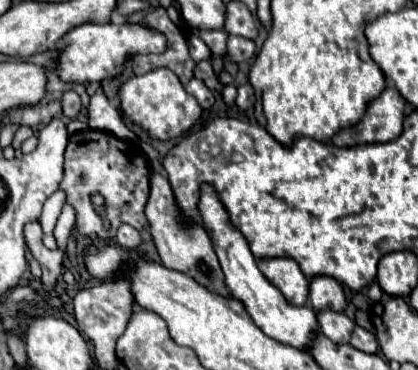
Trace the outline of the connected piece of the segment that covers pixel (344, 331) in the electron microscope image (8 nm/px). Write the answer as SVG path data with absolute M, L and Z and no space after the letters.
M320 309L316 311L318 323L322 333L332 339L334 343L348 343L350 333L354 331L354 321L348 319L344 313L332 311L332 309Z

